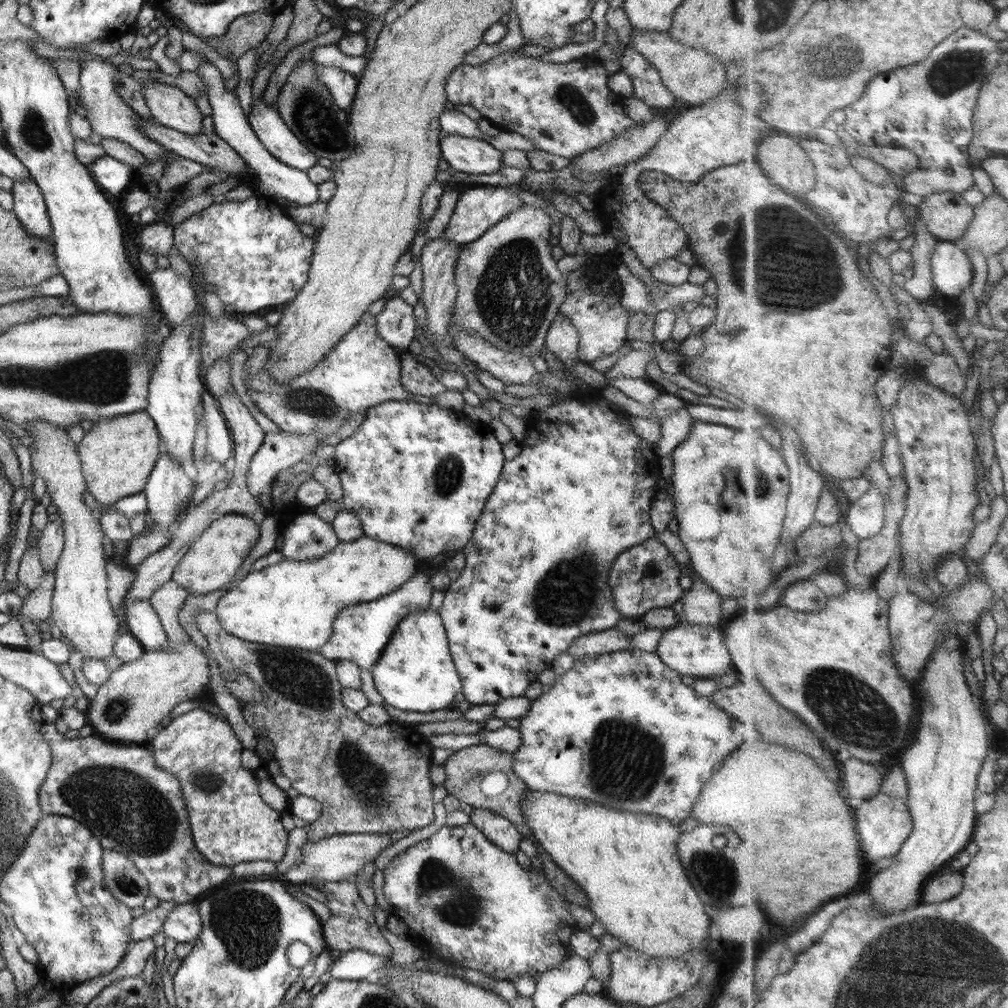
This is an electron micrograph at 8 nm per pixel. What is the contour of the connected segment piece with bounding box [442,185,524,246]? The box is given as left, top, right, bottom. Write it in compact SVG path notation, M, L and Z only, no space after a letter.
M518 185L506 188L501 188L501 186L480 186L460 193L442 237L446 237L460 246L478 239L489 228L498 224L498 221L502 220L509 212L514 212L524 204L517 195L522 189Z

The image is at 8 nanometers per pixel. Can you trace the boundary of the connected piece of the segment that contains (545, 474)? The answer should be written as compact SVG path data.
M598 389L598 395L592 395L588 400L583 400L579 396L560 400L552 406L541 408L539 414L534 414L532 418L527 418L527 433L519 442L522 446L520 455L514 460L506 460L500 478L487 498L482 515L474 525L472 538L461 550L466 555L466 564L461 577L452 581L444 590L445 597L437 611L445 624L451 658L461 676L460 695L472 705L484 703L494 705L508 697L525 696L524 691L538 681L537 677L542 671L552 669L554 658L566 652L574 640L589 633L600 632L601 629L615 628L618 620L622 618L620 611L615 607L613 592L609 585L610 567L618 555L626 549L651 538L657 538L658 534L652 528L649 512L659 490L657 468L660 457L654 452L653 444L634 432L628 420L630 415L606 400L600 391L601 389Z

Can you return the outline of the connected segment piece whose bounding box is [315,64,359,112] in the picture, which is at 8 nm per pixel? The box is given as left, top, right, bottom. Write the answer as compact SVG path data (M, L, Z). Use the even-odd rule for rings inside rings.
M319 64L315 68L317 76L321 83L324 83L329 90L336 106L348 112L353 105L354 95L359 79L357 75L348 74L334 66L322 66Z

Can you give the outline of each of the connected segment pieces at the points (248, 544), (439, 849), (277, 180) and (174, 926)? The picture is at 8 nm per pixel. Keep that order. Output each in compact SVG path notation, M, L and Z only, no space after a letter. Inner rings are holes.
M231 513L212 522L198 540L195 540L186 554L175 566L171 580L177 582L189 593L200 595L220 590L234 579L238 568L252 547L257 543L260 533L258 524L250 517Z
M465 824L462 827L451 827L444 825L428 839L418 842L407 848L406 851L395 856L384 872L383 894L390 904L391 916L397 917L408 927L407 940L412 942L419 950L431 952L442 961L454 963L455 965L471 968L483 972L496 980L505 980L514 983L519 976L527 974L538 980L544 972L558 968L563 960L568 958L570 950L570 937L579 931L578 922L574 919L567 905L571 903L548 882L545 873L536 870L526 870L517 862L515 854L504 852L498 845L490 842L486 835L473 824Z
M204 61L199 64L195 73L198 74L207 86L205 94L207 94L212 108L211 116L215 133L236 150L249 164L250 168L254 170L254 181L256 184L254 192L274 199L286 198L286 200L296 202L302 206L308 206L309 204L318 202L318 186L310 180L307 171L288 166L285 162L278 160L266 150L266 147L261 143L254 129L250 126L246 114L244 114L236 89L229 89L226 86L225 78L214 64L210 61Z
M182 904L172 908L162 928L164 935L177 943L194 943L201 930L202 922L196 904Z

